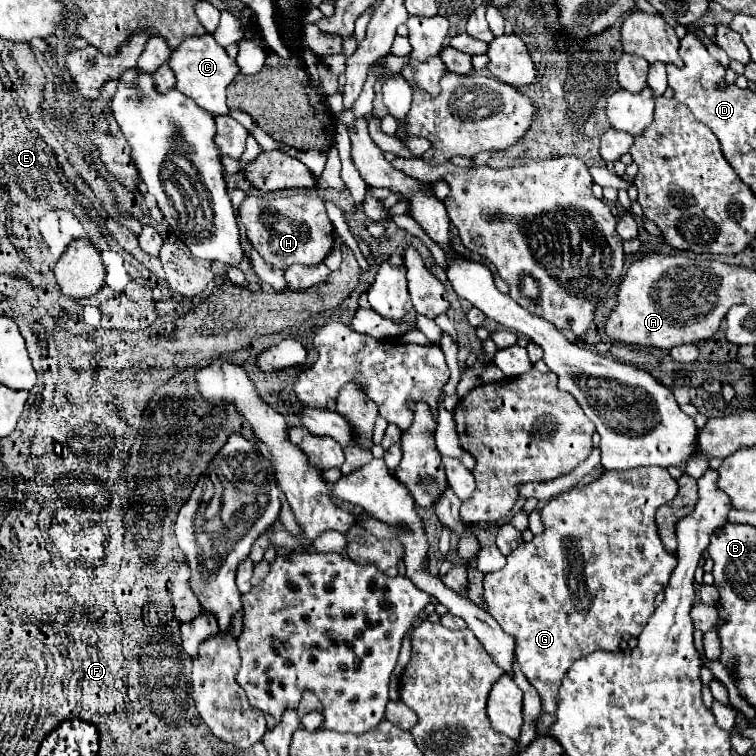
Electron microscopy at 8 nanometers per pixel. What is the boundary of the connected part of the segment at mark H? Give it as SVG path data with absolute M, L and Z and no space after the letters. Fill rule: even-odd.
M317 192L289 194L285 198L279 198L279 202L259 196L247 196L247 200L239 208L239 216L245 226L247 240L255 246L255 250L267 264L279 270L287 270L291 264L315 266L323 262L335 242L333 224L327 218L323 198Z

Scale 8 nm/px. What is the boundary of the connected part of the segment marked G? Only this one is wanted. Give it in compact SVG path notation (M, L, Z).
M649 466L649 468L633 468L633 470L625 470L625 472L605 472L603 476L595 478L587 486L577 486L577 488L571 488L569 492L565 492L565 494L559 494L559 496L551 498L545 504L545 508L541 510L543 524L545 524L543 534L537 534L531 542L519 544L517 550L513 550L507 556L507 564L501 570L485 574L485 578L483 578L483 604L485 604L485 610L497 620L497 624L507 634L515 636L515 644L517 644L515 646L515 656L517 656L517 662L521 666L521 672L529 680L529 684L539 692L545 712L555 714L557 700L559 700L557 696L559 696L561 680L563 680L563 676L567 674L567 670L571 668L571 664L575 660L579 660L579 658L583 658L583 656L587 656L591 652L597 652L597 650L617 652L625 634L639 636L641 630L645 628L645 622L649 620L649 616L655 610L655 596L661 590L665 590L665 586L669 582L669 576L673 574L673 570L677 566L677 556L669 554L663 548L663 542L661 542L661 538L657 534L657 526L655 526L655 512L657 512L657 508L667 504L667 502L671 502L675 496L677 496L677 482L669 476L669 472L665 468Z

